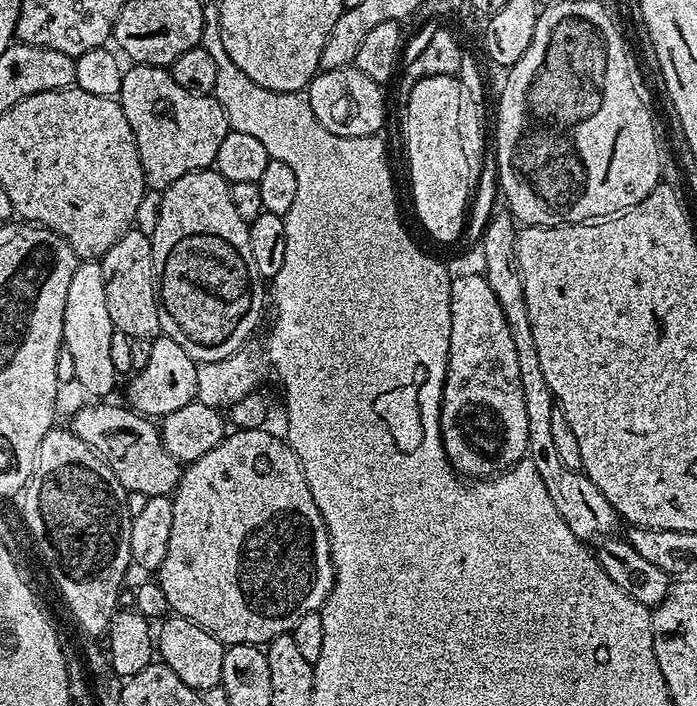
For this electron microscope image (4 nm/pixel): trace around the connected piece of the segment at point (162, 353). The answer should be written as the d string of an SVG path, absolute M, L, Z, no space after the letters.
M166 335L151 341L149 348L152 349L148 352L148 361L145 362L144 369L140 373L137 371L128 384L127 403L135 411L149 418L163 418L171 412L182 410L182 406L196 400L197 361L191 360L186 350L182 350L178 342Z

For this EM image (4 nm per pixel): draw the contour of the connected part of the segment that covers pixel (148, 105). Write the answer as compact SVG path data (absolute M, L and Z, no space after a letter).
M133 63L131 67L124 73L118 99L138 142L145 185L163 190L182 178L182 174L212 168L218 146L222 146L222 138L230 131L226 114L215 95L199 96L182 90L164 66Z

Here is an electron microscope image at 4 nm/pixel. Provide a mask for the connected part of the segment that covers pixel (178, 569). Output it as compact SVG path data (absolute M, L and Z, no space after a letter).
M267 427L229 431L224 440L218 442L218 446L202 454L202 458L192 460L189 468L185 467L181 471L180 484L170 497L172 502L170 542L166 546L166 558L158 569L160 576L158 591L166 594L166 602L175 615L193 620L225 646L230 644L264 646L269 640L289 635L298 618L302 618L302 614L319 612L324 607L332 592L332 583L336 581L336 567L332 565L332 540L328 536L328 528L324 525L322 514L314 502L314 494L310 494L310 486L306 482L306 474L302 470L300 459L287 442L281 437L279 440L274 433L268 431Z

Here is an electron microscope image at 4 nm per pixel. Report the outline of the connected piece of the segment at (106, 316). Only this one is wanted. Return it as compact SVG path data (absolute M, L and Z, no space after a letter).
M95 260L77 263L74 278L70 278L70 290L66 290L66 314L64 315L63 351L72 359L72 372L76 380L92 395L92 398L108 398L116 388L118 374L114 370L114 361L110 358L110 338L113 334L110 322L110 310L106 310L106 282L102 278L102 266Z

